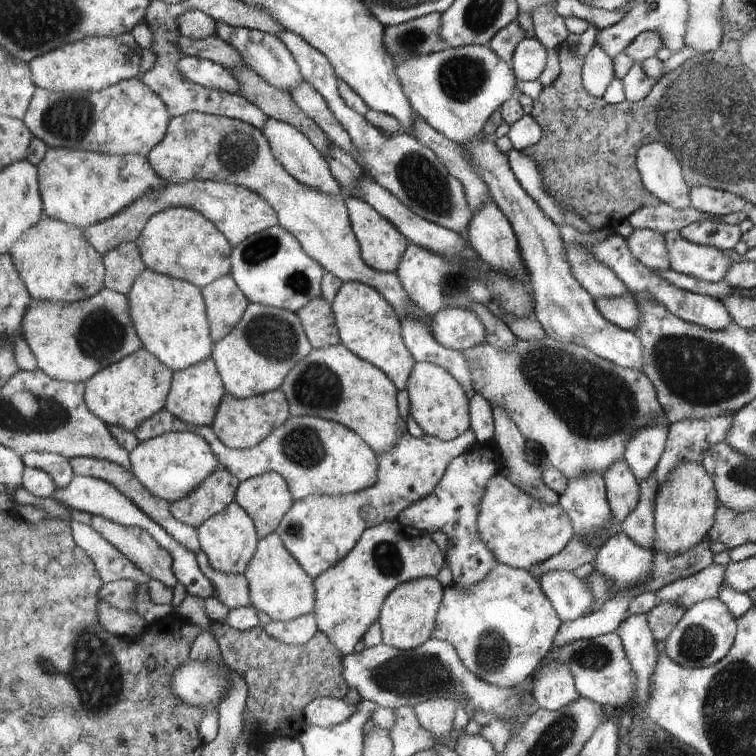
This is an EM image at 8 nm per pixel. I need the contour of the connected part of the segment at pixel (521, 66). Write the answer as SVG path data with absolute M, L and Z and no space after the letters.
M527 37L514 52L512 69L519 81L537 81L547 68L547 50L536 37Z

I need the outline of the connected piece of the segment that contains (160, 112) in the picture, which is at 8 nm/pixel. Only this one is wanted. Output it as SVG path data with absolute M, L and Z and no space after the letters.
M125 79L94 93L51 92L37 88L24 121L35 137L56 149L93 151L108 155L148 157L163 142L171 116L167 105L143 80Z

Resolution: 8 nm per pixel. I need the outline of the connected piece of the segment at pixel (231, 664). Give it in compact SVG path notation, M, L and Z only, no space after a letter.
M211 623L210 637L218 640L220 652L228 668L240 675L244 676L245 682L248 684L248 705L246 708L246 716L248 719L244 721L244 732L256 737L255 748L259 753L264 753L264 744L281 737L289 737L297 739L305 728L306 720L304 718L304 710L316 698L324 697L330 699L346 700L351 687L347 684L344 677L344 664L341 650L337 648L327 638L324 632L317 632L315 636L304 645L288 645L279 639L273 638L263 626L242 631L230 627L225 623Z

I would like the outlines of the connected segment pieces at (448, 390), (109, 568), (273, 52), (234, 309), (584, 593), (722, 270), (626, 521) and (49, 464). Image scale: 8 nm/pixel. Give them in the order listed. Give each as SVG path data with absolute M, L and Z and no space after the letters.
M417 361L406 391L410 396L409 413L425 434L452 441L471 429L471 398L466 394L462 384L443 367Z
M73 520L71 522L75 542L94 559L100 577L105 583L132 580L147 584L152 578L133 564L116 546L113 546L95 527Z
M218 23L218 34L225 42L231 43L246 60L248 66L260 74L271 86L286 91L292 96L295 88L304 82L299 65L284 42L275 35L256 31L247 27L232 27L227 23Z
M230 274L203 287L202 293L206 300L210 333L217 344L235 330L251 302Z
M552 570L540 576L543 592L550 598L563 623L586 614L591 604L589 589L571 571Z
M675 231L663 238L671 270L703 282L724 281L732 261L723 249L689 242Z
M653 472L643 480L636 480L638 486L635 506L620 522L621 532L635 545L646 551L654 548L654 496L656 495L656 478Z
M37 452L27 453L21 457L27 467L35 467L45 471L56 484L56 492L67 488L77 476L70 459L62 454Z

